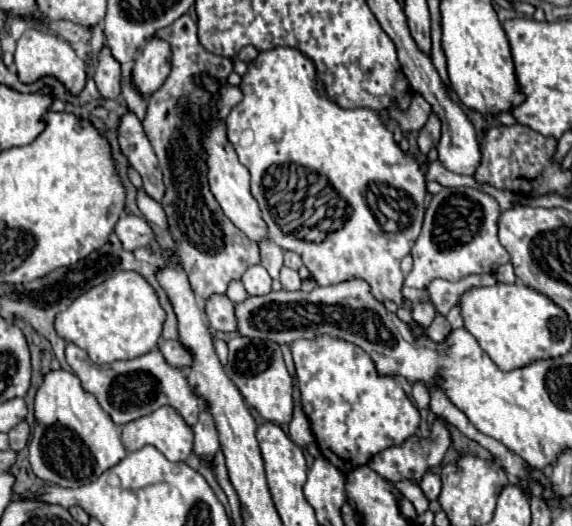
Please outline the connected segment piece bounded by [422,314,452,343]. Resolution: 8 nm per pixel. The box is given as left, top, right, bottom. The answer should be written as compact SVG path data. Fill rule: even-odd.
M436 316L428 328L423 328L423 333L433 342L440 343L451 332L452 328L444 316Z

